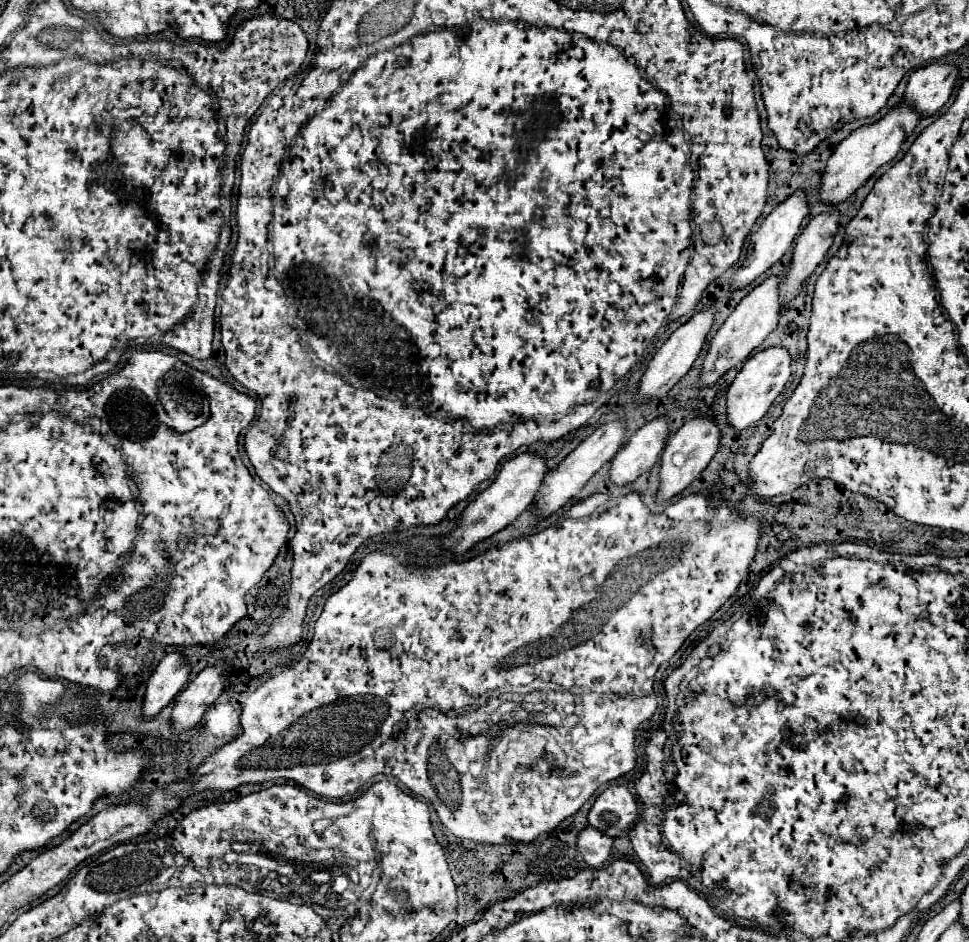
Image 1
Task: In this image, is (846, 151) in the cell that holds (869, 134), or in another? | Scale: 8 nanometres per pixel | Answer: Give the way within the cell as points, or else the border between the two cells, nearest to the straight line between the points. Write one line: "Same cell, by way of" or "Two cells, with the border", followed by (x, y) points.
Same cell, by way of (857, 138)

